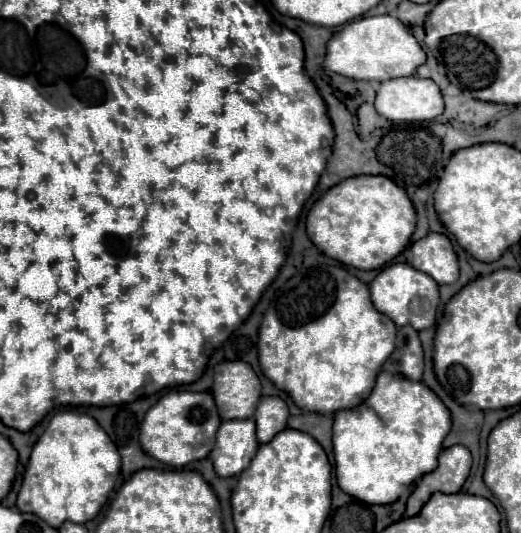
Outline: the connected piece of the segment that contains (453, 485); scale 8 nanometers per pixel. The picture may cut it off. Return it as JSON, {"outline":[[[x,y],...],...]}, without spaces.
{"outline":[[[452,446],[440,452],[438,468],[416,482],[406,504],[406,516],[416,516],[434,492],[456,494],[472,468],[472,454],[466,446]]]}

